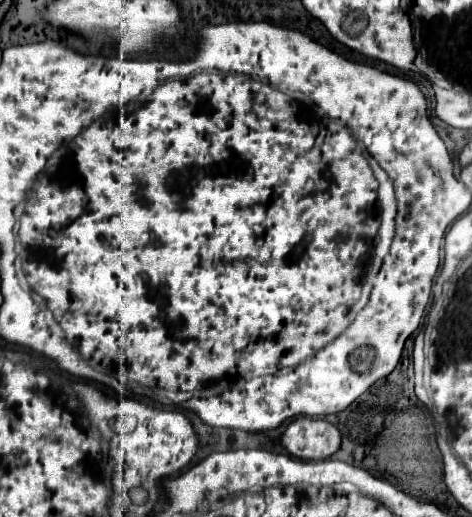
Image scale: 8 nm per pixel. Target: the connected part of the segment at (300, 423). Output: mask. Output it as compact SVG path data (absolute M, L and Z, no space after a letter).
M299 415L285 425L279 441L293 457L319 461L331 457L339 449L341 433L325 419Z

